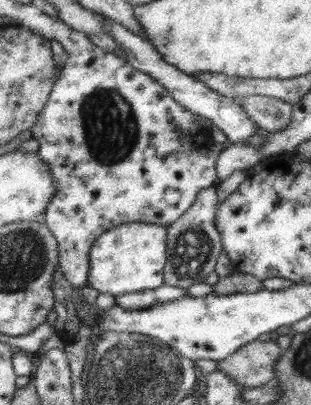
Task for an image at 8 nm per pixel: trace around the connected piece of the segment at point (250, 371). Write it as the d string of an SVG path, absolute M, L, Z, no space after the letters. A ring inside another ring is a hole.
M253 340L223 360L216 360L216 370L241 387L271 383L274 378L272 368L281 351L274 342Z

